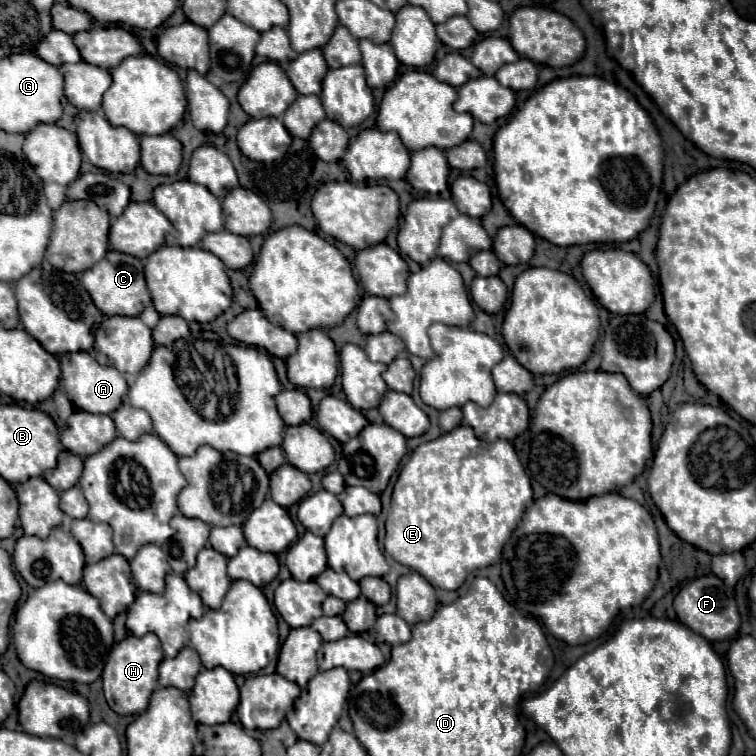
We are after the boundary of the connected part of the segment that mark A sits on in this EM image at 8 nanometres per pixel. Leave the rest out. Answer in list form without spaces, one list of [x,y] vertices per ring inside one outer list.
[[[88,352],[62,354],[60,368],[62,368],[62,386],[66,390],[66,396],[78,410],[92,414],[112,414],[126,398],[128,384],[122,372],[118,372],[114,366],[98,364],[96,358]]]

